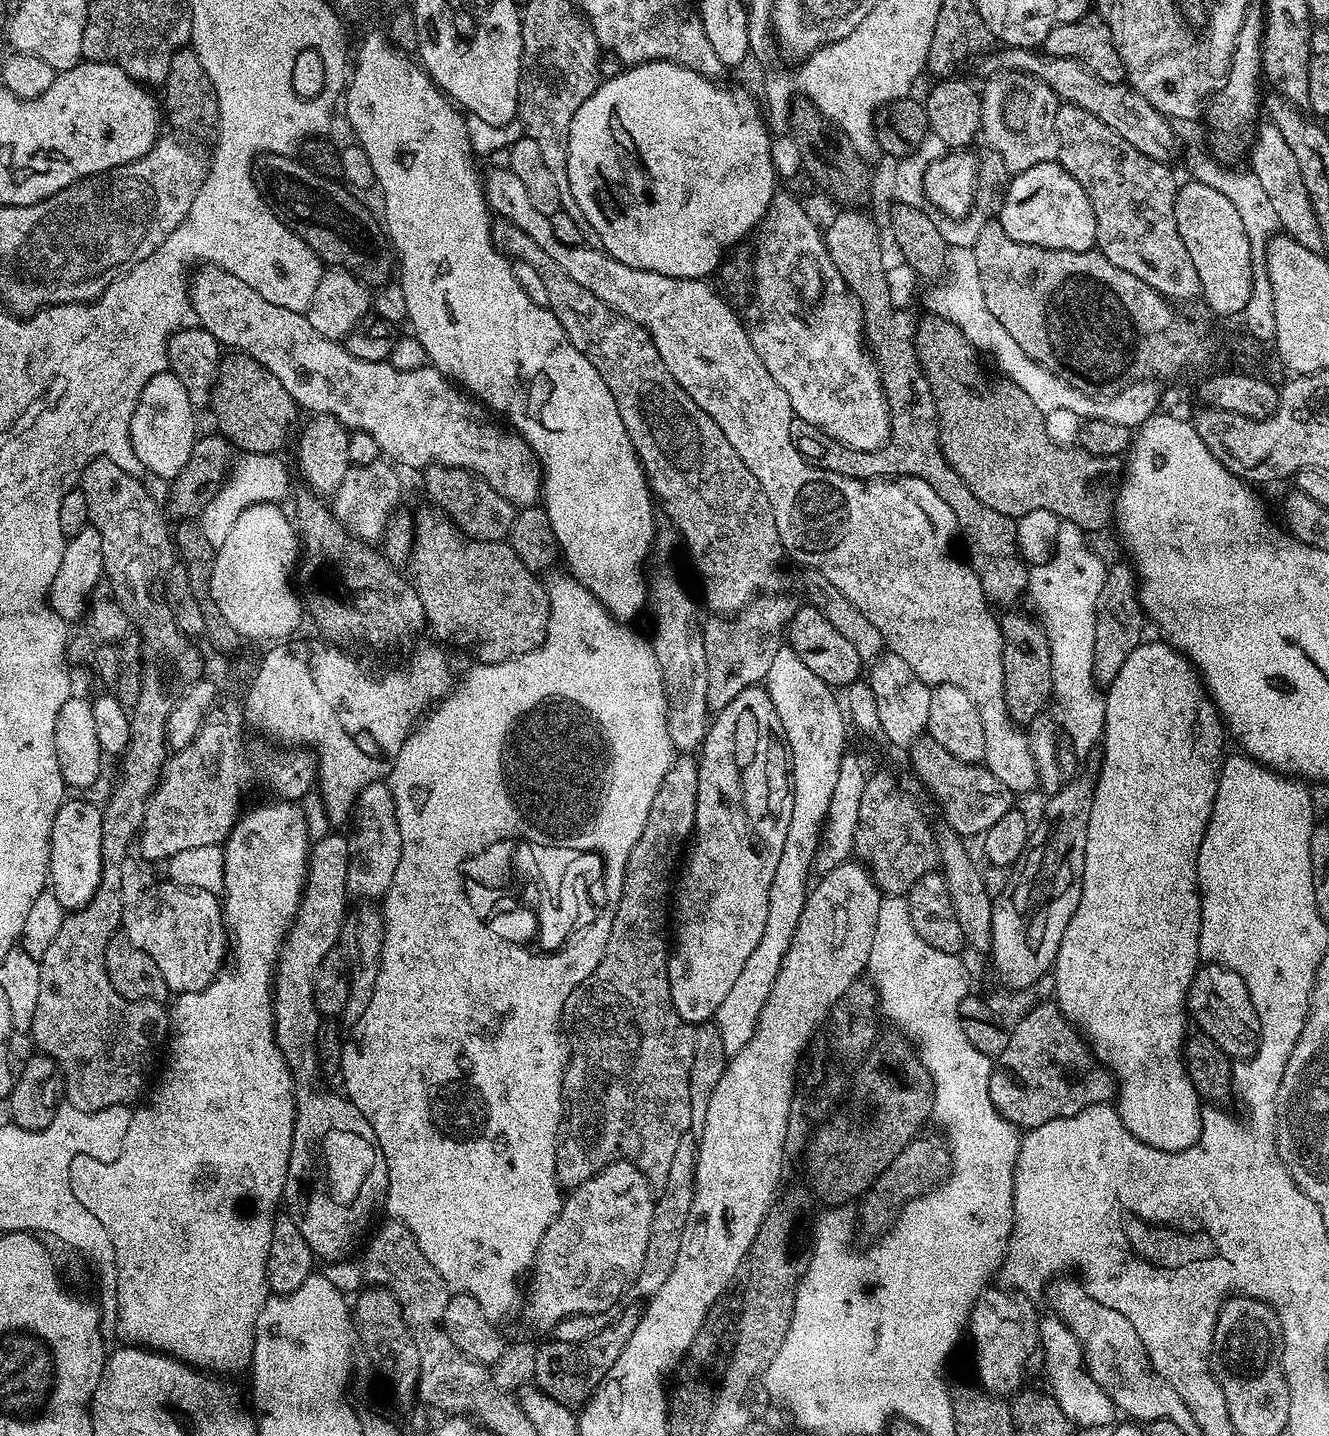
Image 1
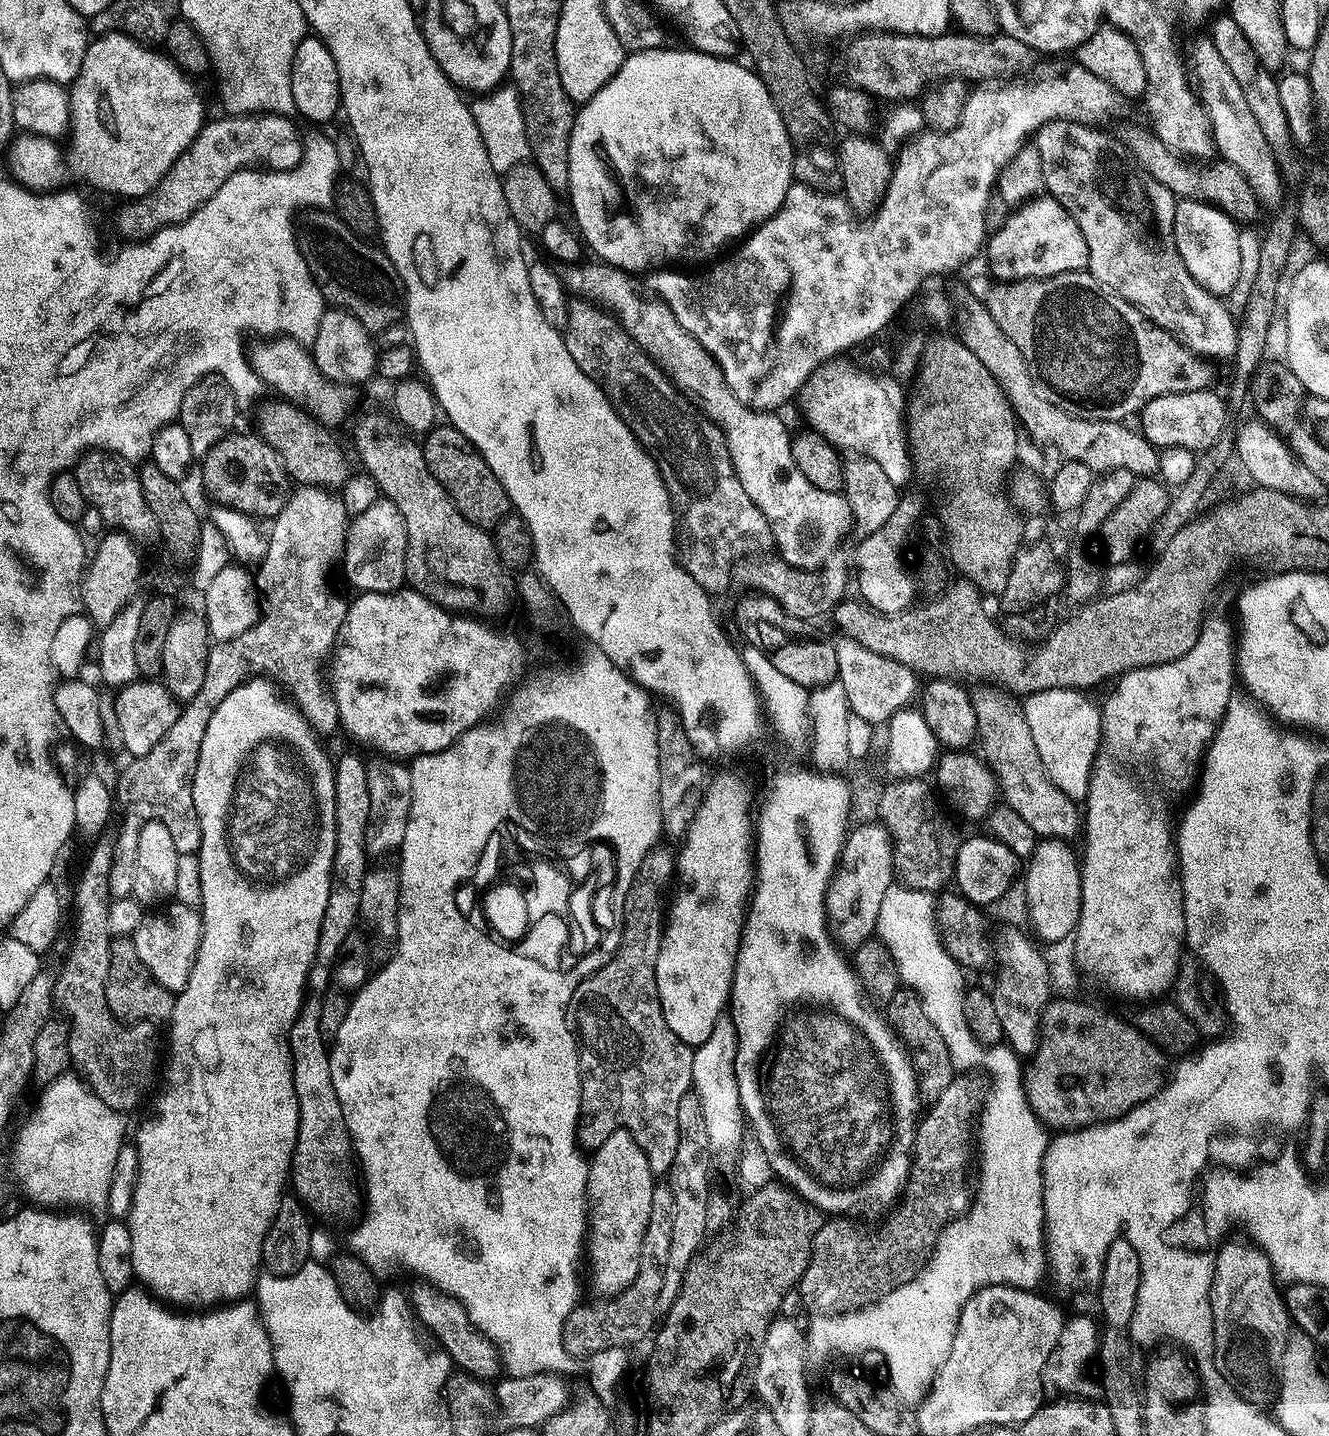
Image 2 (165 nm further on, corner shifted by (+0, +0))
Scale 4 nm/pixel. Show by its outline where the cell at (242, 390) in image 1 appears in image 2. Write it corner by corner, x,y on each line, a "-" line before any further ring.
283,398
272,399
276,400
266,401
257,410
255,431
278,454
278,458
284,463
284,471
300,486
306,484
342,485
349,476
350,467
344,461
344,452
340,449
339,442
328,433
331,431
311,412
305,412
299,404

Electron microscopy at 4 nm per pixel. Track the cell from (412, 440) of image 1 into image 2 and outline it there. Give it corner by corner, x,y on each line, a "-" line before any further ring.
264,338
261,341
252,350
250,348
252,371
260,375
261,381
276,391
273,393
299,404
305,412
311,412
321,424
333,426
332,424
342,423
344,411
348,408
349,389
343,383
324,376
312,360
311,351
297,340

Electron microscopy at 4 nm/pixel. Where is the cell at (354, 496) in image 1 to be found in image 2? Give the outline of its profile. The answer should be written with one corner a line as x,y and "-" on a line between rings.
379,498
366,510
351,517
348,531
344,537
344,550
342,553
342,568
344,564
344,576
356,587
357,593
362,592
398,592
405,587
406,581
406,522
394,506
394,502

